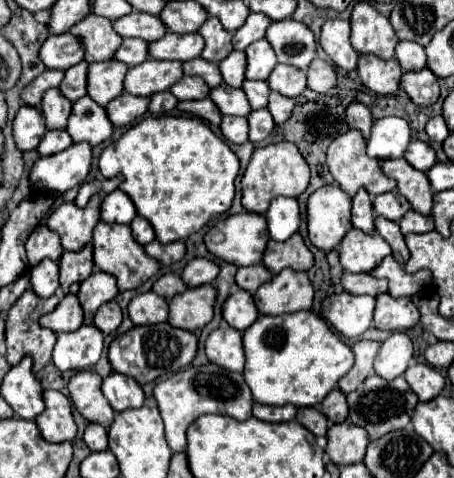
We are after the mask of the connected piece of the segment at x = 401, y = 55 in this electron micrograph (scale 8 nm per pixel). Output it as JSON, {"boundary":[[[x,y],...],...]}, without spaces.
{"boundary":[[[400,41],[396,45],[396,59],[404,71],[420,71],[426,67],[424,47],[412,41]]]}

